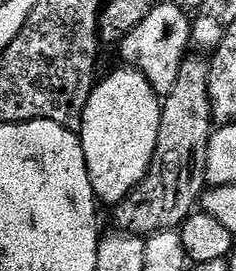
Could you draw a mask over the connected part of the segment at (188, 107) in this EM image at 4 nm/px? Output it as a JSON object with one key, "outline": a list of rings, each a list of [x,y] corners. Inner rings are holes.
{"outline":[[[167,97],[162,100],[163,108],[161,109],[161,129],[157,137],[157,149],[153,153],[153,161],[151,167],[145,173],[145,177],[138,185],[122,199],[114,208],[115,219],[127,231],[132,231],[132,236],[146,237],[149,235],[156,235],[158,231],[174,231],[182,227],[183,222],[187,220],[187,216],[196,210],[197,204],[200,202],[201,196],[208,186],[207,181],[207,150],[209,149],[209,141],[211,140],[211,132],[213,130],[213,120],[211,117],[211,103],[206,97],[199,97],[199,99],[175,99],[176,97]]]}

